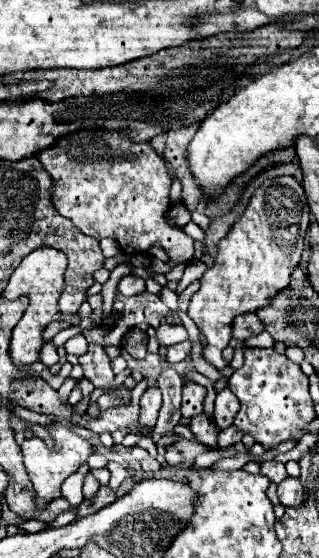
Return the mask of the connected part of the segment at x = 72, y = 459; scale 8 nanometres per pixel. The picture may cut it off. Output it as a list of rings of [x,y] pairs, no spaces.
[[[50,424],[50,435],[55,440],[53,448],[48,448],[46,444],[42,444],[42,440],[36,436],[25,439],[20,445],[23,462],[34,486],[38,504],[46,504],[46,502],[50,502],[52,498],[58,498],[58,496],[60,496],[60,484],[62,484],[70,474],[74,474],[82,462],[86,462],[84,450],[78,450],[78,448],[88,446],[88,456],[90,456],[92,450],[94,450],[94,446],[92,446],[90,440],[86,442],[86,439],[76,435],[71,430],[68,430],[68,428],[64,428],[62,424]]]

